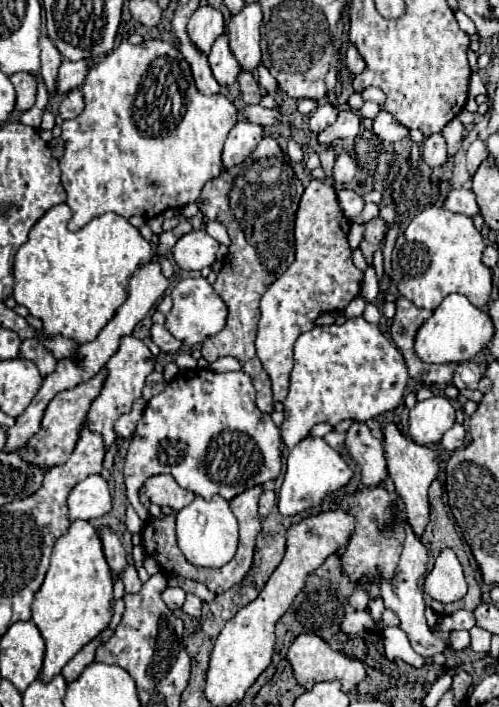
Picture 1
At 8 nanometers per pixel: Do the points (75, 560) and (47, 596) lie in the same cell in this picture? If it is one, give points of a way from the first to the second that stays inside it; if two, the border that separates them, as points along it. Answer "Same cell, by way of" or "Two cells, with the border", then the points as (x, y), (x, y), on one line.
Same cell, by way of (69, 577)

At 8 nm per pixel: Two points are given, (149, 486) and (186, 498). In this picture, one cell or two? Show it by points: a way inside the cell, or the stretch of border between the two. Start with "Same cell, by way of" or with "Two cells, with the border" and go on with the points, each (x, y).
Same cell, by way of (169, 496)

